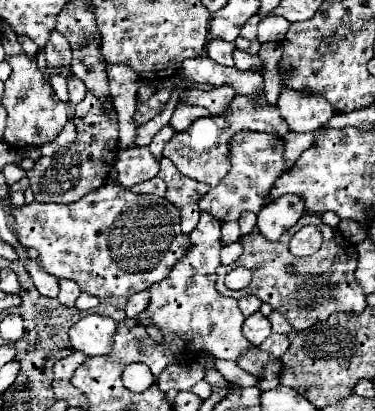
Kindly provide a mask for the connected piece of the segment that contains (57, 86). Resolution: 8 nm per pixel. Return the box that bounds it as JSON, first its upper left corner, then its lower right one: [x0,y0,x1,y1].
[39,67,69,103]

